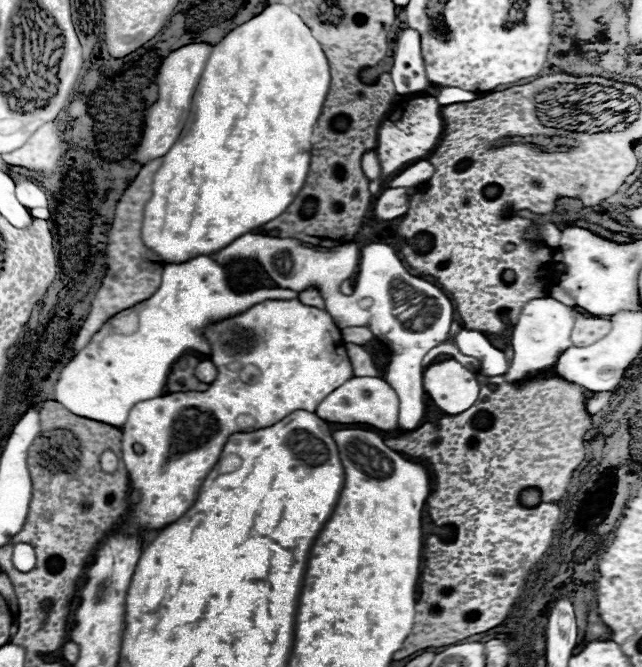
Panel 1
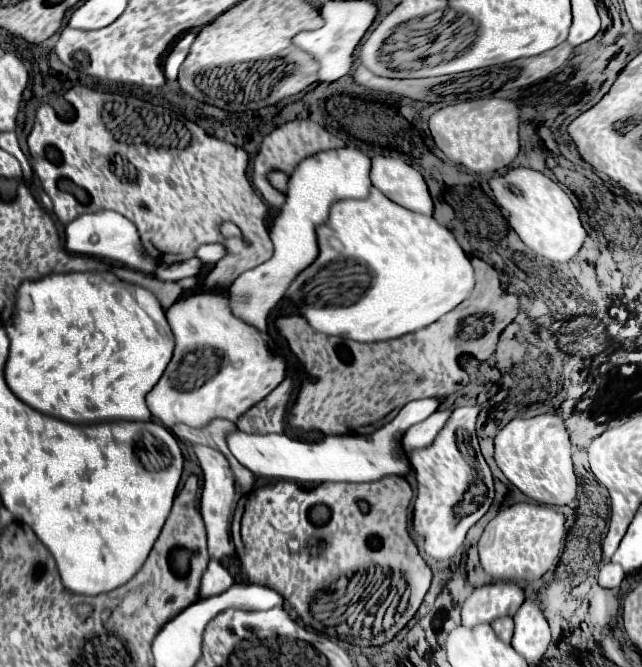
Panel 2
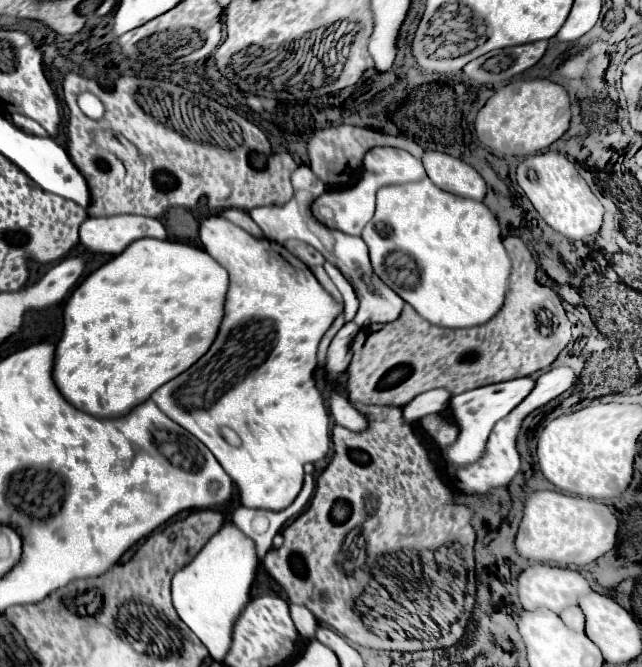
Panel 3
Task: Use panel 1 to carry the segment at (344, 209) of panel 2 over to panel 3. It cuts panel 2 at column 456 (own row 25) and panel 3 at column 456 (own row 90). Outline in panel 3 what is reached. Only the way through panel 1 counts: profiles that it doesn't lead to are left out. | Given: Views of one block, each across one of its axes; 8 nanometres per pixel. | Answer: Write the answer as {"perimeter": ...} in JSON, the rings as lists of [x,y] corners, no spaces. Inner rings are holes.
{"perimeter":[[[424,178],[414,184],[384,186],[378,190],[376,214],[362,232],[374,272],[430,324],[442,328],[470,328],[488,322],[504,304],[510,276],[510,256],[502,244],[498,218],[484,202],[440,190]]]}

